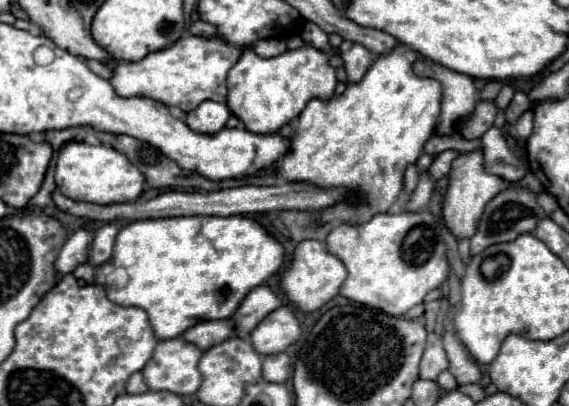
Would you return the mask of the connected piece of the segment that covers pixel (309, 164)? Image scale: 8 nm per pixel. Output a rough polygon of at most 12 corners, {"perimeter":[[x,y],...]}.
{"perimeter":[[398,42],[298,116],[290,182],[362,186],[388,210],[436,130],[442,84]]}

